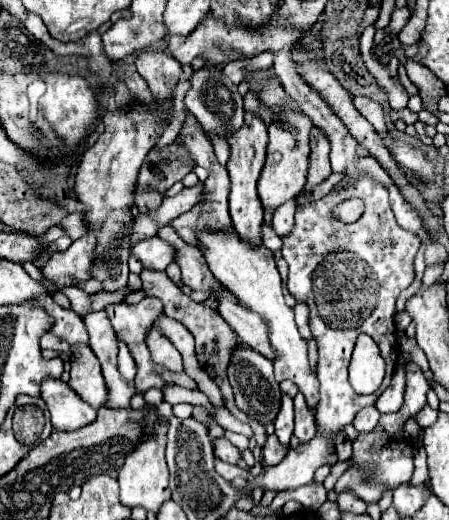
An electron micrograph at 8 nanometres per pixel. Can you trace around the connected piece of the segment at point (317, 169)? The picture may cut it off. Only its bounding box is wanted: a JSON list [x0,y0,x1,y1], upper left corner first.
[303,128,331,202]

